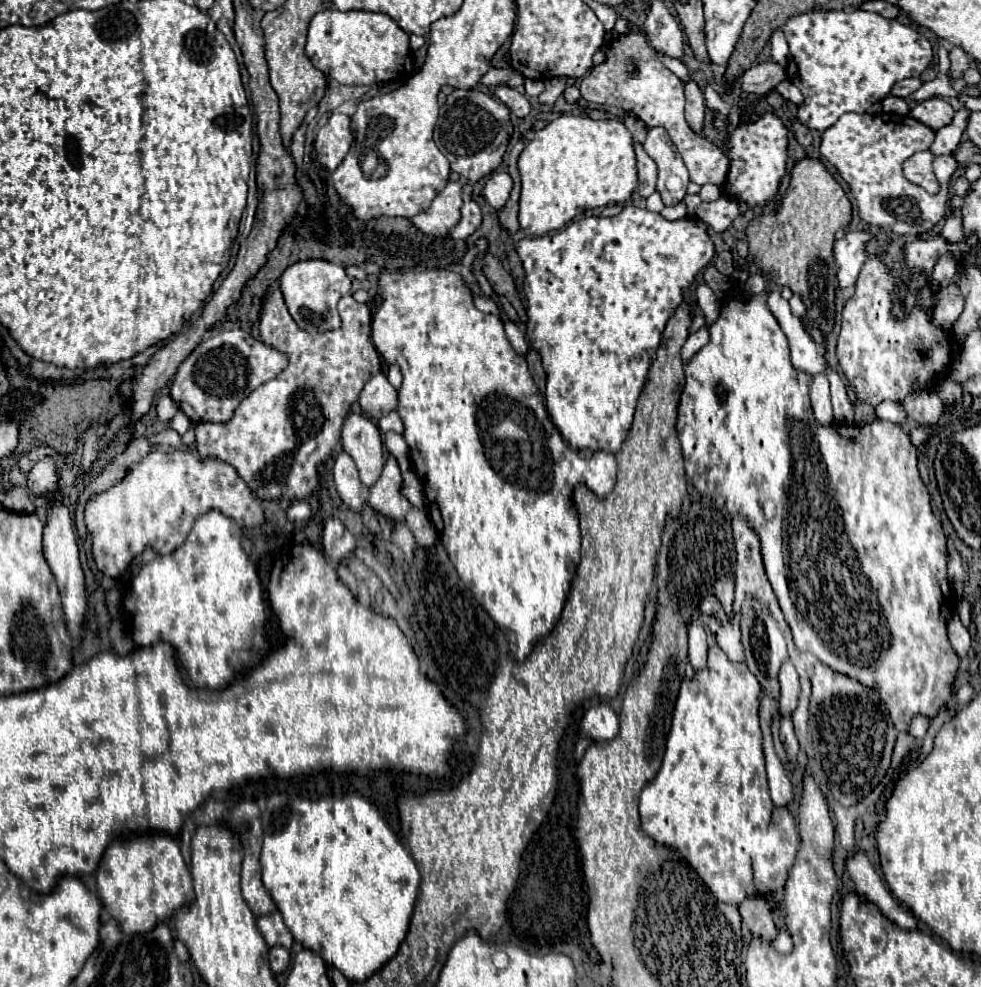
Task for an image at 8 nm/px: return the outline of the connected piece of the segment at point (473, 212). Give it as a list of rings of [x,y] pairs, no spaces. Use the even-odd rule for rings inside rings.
[[[464,203],[462,207],[462,219],[456,225],[456,229],[452,229],[452,233],[448,233],[454,239],[466,239],[470,237],[482,223],[482,211],[478,207],[478,203]]]

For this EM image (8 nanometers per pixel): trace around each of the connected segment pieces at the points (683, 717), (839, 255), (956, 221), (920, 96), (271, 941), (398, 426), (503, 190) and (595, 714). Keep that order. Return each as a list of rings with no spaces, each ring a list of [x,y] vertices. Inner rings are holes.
[[[714,643],[708,649],[708,665],[700,671],[694,673],[692,679],[686,679],[680,683],[678,689],[678,697],[674,703],[674,713],[672,713],[672,725],[670,725],[670,733],[666,739],[666,753],[664,753],[664,761],[662,767],[658,771],[658,775],[654,777],[652,783],[648,783],[640,795],[640,821],[642,821],[642,831],[652,837],[656,843],[672,847],[676,851],[680,851],[680,855],[694,867],[694,871],[702,877],[702,881],[708,885],[708,889],[714,893],[714,897],[718,901],[730,903],[734,907],[738,907],[744,899],[754,897],[756,895],[756,887],[754,887],[754,873],[752,873],[752,859],[750,853],[746,849],[746,837],[756,829],[756,827],[768,827],[770,819],[772,819],[772,809],[774,803],[770,799],[768,793],[768,781],[766,781],[766,767],[764,767],[764,751],[762,751],[762,729],[760,729],[760,719],[758,719],[758,707],[760,707],[760,693],[762,687],[758,683],[758,679],[754,677],[754,673],[746,667],[746,663],[732,663],[726,653]]]
[[[854,231],[854,233],[846,233],[834,243],[834,257],[840,267],[838,283],[842,289],[856,283],[858,273],[868,257],[864,245],[866,241],[870,241],[870,237],[872,235],[868,231]]]
[[[952,213],[942,227],[944,237],[948,237],[948,241],[962,241],[962,229],[960,229],[960,217],[956,217],[956,213]]]
[[[940,47],[938,49],[938,57],[940,57],[940,71],[938,71],[938,77],[934,81],[928,81],[924,83],[910,99],[912,101],[926,101],[930,97],[958,97],[960,93],[954,90],[954,87],[950,85],[950,79],[946,77],[948,75],[948,69],[950,69],[950,59],[948,59],[948,49]]]
[[[278,911],[260,917],[256,921],[256,925],[258,925],[258,931],[262,933],[262,937],[264,937],[264,941],[266,941],[268,947],[274,947],[274,945],[282,945],[286,949],[292,947],[292,943],[294,943],[292,933],[286,929],[284,919],[280,917]]]
[[[396,411],[388,413],[386,417],[382,417],[382,419],[380,419],[380,423],[378,423],[378,427],[380,427],[380,431],[382,431],[382,433],[386,433],[386,431],[404,433],[404,425],[402,425],[402,419],[400,419],[400,415],[398,415]]]
[[[496,171],[490,175],[484,187],[484,197],[496,211],[500,211],[506,205],[510,191],[512,191],[512,177],[506,171]]]
[[[598,705],[586,711],[582,717],[582,735],[594,739],[594,741],[606,741],[612,739],[612,729],[618,729],[618,717],[612,711],[610,705]]]

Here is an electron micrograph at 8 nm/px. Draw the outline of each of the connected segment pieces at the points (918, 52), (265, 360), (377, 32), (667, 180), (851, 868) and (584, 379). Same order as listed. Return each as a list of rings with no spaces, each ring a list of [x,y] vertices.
[[[860,9],[816,11],[816,13],[796,15],[796,17],[792,17],[792,19],[786,21],[786,25],[782,27],[782,31],[784,31],[784,35],[786,35],[786,41],[788,41],[788,45],[790,45],[790,55],[792,55],[792,57],[790,57],[790,63],[786,65],[788,81],[794,83],[794,85],[802,91],[802,95],[804,95],[804,103],[798,107],[798,121],[800,121],[802,125],[806,125],[808,129],[812,129],[812,131],[824,131],[824,129],[828,129],[830,125],[834,125],[834,123],[840,119],[840,115],[844,115],[844,113],[848,113],[848,111],[852,111],[852,113],[866,113],[874,103],[880,103],[880,101],[890,93],[890,89],[894,87],[894,83],[898,83],[898,81],[902,81],[902,79],[906,79],[906,77],[920,77],[922,71],[930,65],[932,55],[934,55],[930,41],[928,41],[926,37],[922,37],[916,29],[898,23],[896,19],[884,19],[884,17],[880,17],[878,13],[868,13],[868,11],[860,11]]]
[[[242,329],[222,331],[202,341],[192,351],[192,355],[180,365],[170,385],[170,397],[196,423],[224,423],[230,421],[234,409],[244,397],[248,397],[248,393],[276,377],[286,367],[288,357],[284,353],[254,339],[250,333]]]
[[[326,9],[314,15],[308,27],[306,55],[326,77],[342,85],[374,85],[382,81],[408,79],[414,73],[410,37],[384,13]]]
[[[664,127],[650,129],[648,139],[644,143],[644,151],[658,165],[658,193],[662,195],[664,205],[680,203],[690,183],[688,169]]]
[[[856,851],[854,855],[850,855],[846,859],[846,869],[852,881],[856,883],[856,891],[860,891],[872,903],[876,903],[888,919],[892,919],[902,929],[916,929],[916,919],[900,909],[900,905],[894,901],[892,893],[886,889],[884,881],[878,877],[864,851]]]
[[[626,205],[614,217],[584,217],[580,221],[572,221],[562,231],[556,231],[556,233],[550,233],[544,237],[534,237],[534,239],[524,237],[518,241],[516,251],[518,251],[524,271],[526,271],[526,279],[524,279],[524,295],[528,301],[526,337],[528,337],[530,347],[542,355],[542,365],[544,365],[544,371],[548,377],[548,381],[546,381],[548,415],[572,449],[592,449],[592,451],[602,449],[602,451],[616,455],[622,447],[622,441],[626,439],[626,435],[630,431],[638,397],[644,389],[644,383],[648,379],[648,369],[650,369],[650,365],[656,357],[656,349],[662,341],[662,331],[664,331],[668,319],[672,317],[672,313],[676,311],[676,307],[680,305],[680,301],[684,301],[684,291],[694,283],[696,275],[714,257],[714,243],[706,233],[706,225],[694,217],[668,221],[660,213],[652,213],[652,211],[636,207],[636,205]]]

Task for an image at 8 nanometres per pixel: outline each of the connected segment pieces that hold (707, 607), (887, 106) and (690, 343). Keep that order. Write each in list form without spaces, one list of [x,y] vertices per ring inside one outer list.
[[[710,595],[710,597],[704,597],[704,599],[701,601],[700,609],[702,613],[715,615],[721,623],[726,624],[728,620],[724,611],[722,611],[722,605],[720,605],[720,601],[718,601],[714,595]]]
[[[894,95],[886,97],[882,101],[882,107],[884,107],[884,111],[892,111],[892,113],[900,113],[900,115],[908,115],[910,113],[910,105],[906,103],[906,99],[894,97]]]
[[[708,325],[702,327],[702,329],[698,329],[696,333],[692,333],[692,335],[688,337],[688,341],[684,343],[684,347],[682,347],[682,359],[684,359],[684,363],[686,363],[696,351],[700,351],[700,349],[708,343],[708,339],[710,339]]]

